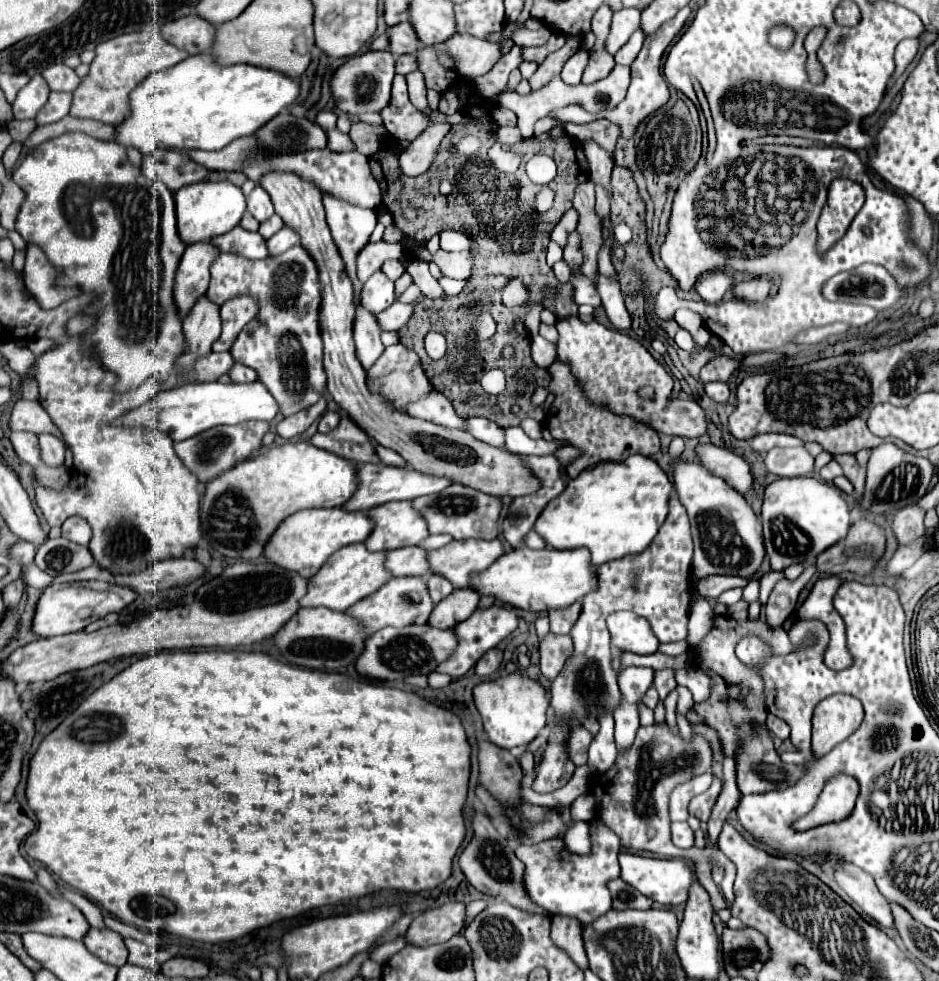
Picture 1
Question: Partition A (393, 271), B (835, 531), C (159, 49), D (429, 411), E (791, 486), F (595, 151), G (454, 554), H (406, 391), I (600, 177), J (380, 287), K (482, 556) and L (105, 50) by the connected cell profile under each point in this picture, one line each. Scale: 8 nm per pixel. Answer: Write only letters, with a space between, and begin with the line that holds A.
A
B E
C L
D
F I
G K
H
J

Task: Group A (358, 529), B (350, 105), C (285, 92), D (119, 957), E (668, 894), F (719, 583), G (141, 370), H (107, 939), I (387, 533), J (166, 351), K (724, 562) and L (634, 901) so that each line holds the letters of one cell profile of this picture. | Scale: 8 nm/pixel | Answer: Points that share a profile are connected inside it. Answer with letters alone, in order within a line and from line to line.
A
B
C
D H
E
F
G J
I
K
L

